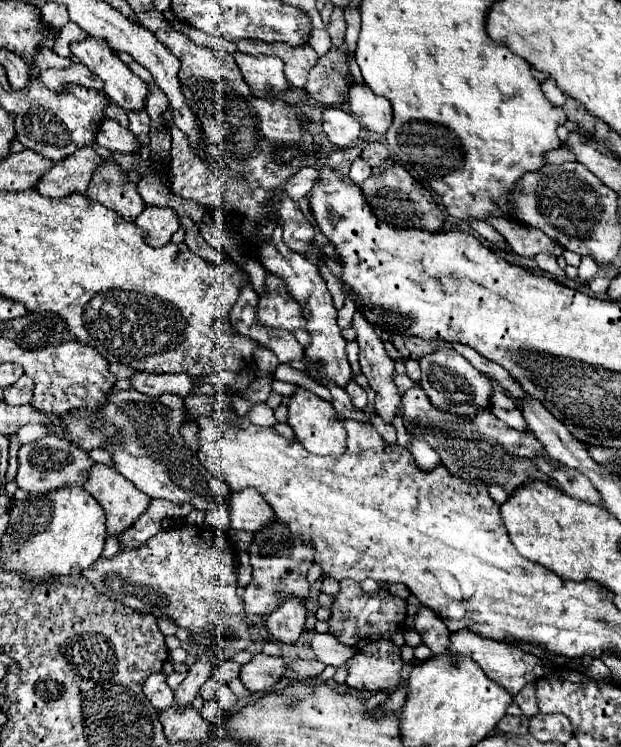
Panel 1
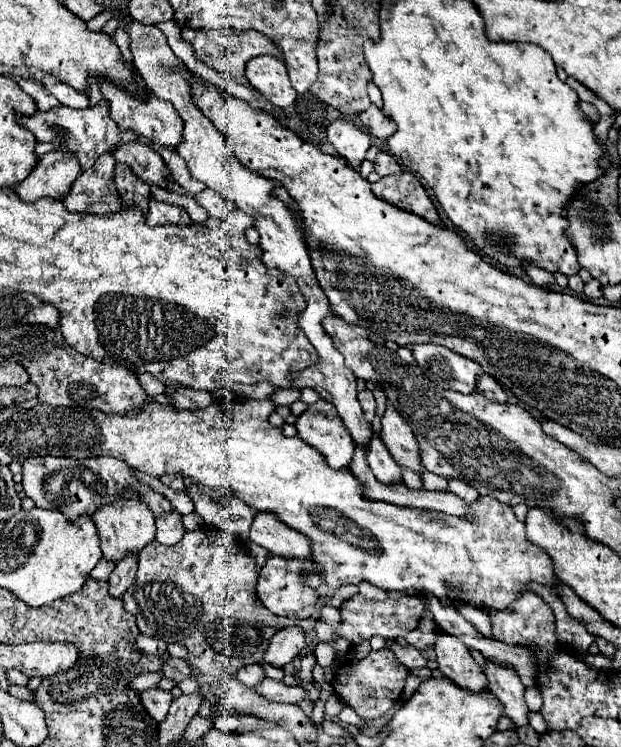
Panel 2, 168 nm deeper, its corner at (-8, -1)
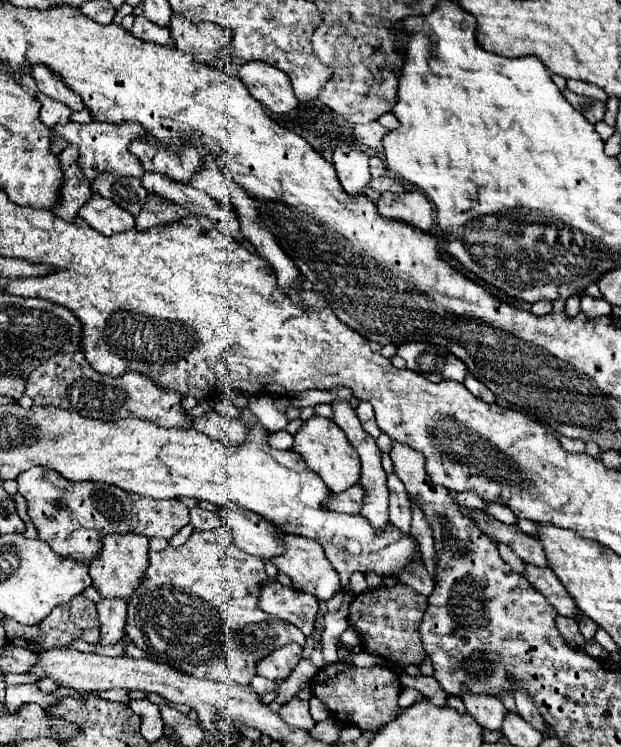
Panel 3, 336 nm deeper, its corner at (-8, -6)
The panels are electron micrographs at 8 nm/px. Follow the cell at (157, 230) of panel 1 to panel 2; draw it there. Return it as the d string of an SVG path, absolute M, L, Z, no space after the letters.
M151 199L149 203L149 213L147 213L147 225L189 225L191 219L183 207L161 203L157 199Z

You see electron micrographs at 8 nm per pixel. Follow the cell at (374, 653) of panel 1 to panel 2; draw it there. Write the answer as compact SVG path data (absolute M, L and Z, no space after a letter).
M385 647L379 651L372 650L361 661L351 659L351 661L345 661L345 663L337 665L337 669L333 671L333 691L359 717L363 717L363 719L377 719L377 717L385 715L387 711L391 711L395 707L395 703L401 699L401 693L403 693L405 679L407 679L408 674L409 670L405 669L397 661L394 653Z

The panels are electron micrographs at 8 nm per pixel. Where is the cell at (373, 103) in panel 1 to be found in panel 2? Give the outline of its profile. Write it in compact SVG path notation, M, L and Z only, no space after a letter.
M371 105L367 111L359 113L359 121L369 135L373 135L381 141L387 141L395 133L395 125L391 123L391 119L387 119L383 115L383 111L375 105Z

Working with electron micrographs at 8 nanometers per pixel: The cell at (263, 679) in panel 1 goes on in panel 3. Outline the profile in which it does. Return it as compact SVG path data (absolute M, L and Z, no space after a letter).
M291 698L287 704L281 706L279 710L281 718L289 724L289 726L295 726L295 728L305 728L305 730L311 730L315 726L311 714L309 714L309 708L307 708L307 700L299 700L299 698Z

